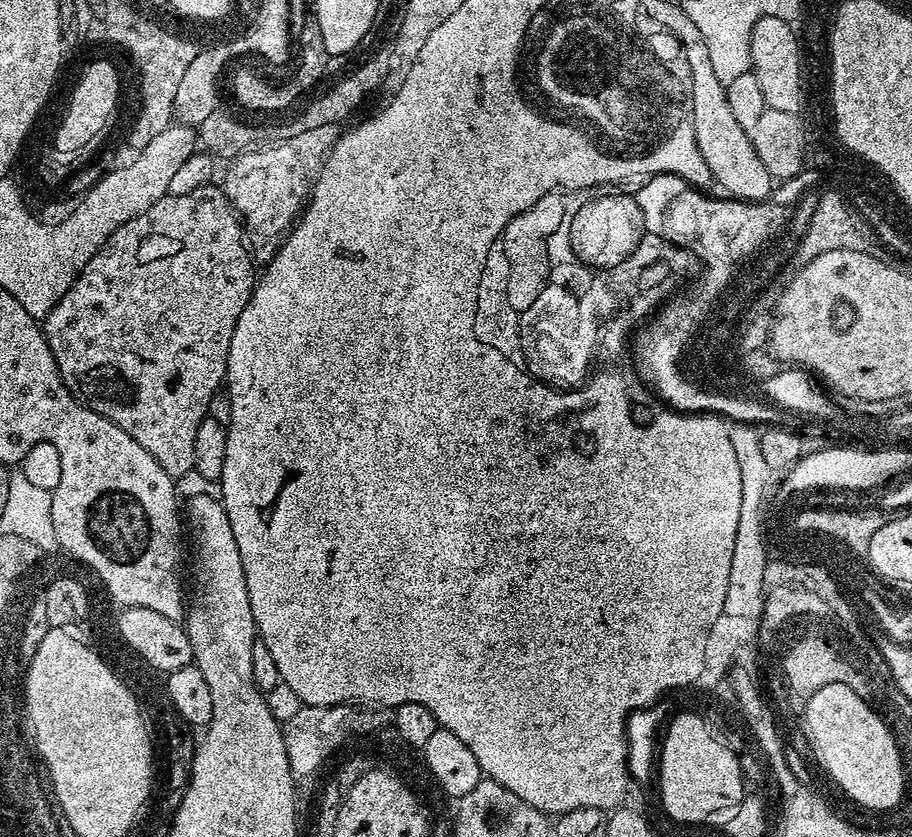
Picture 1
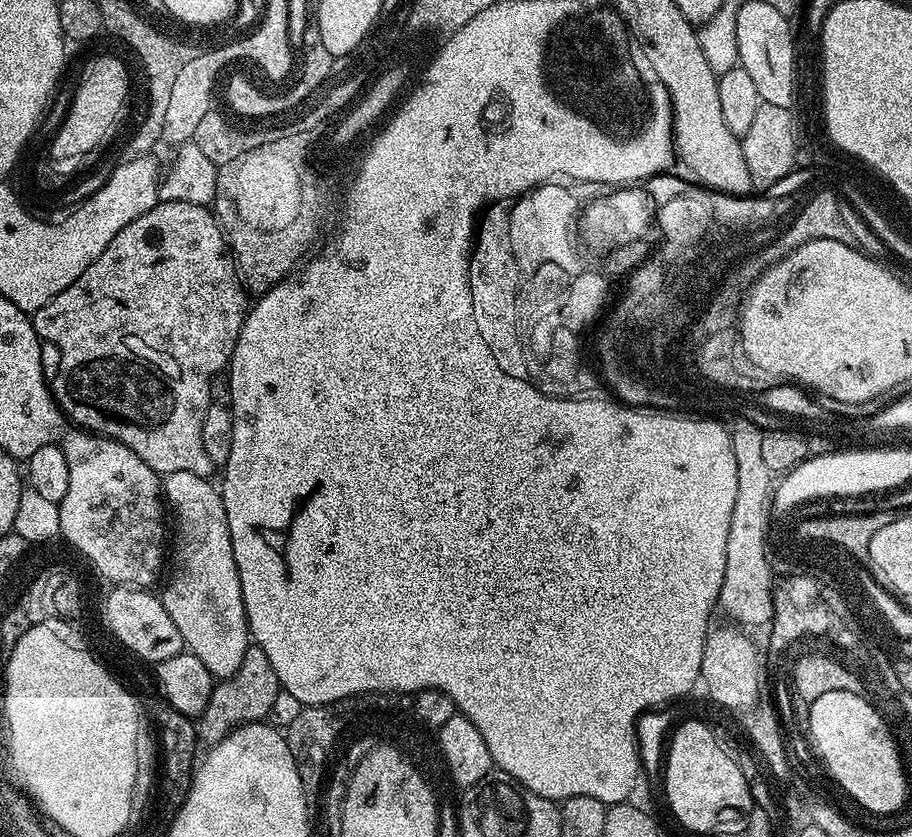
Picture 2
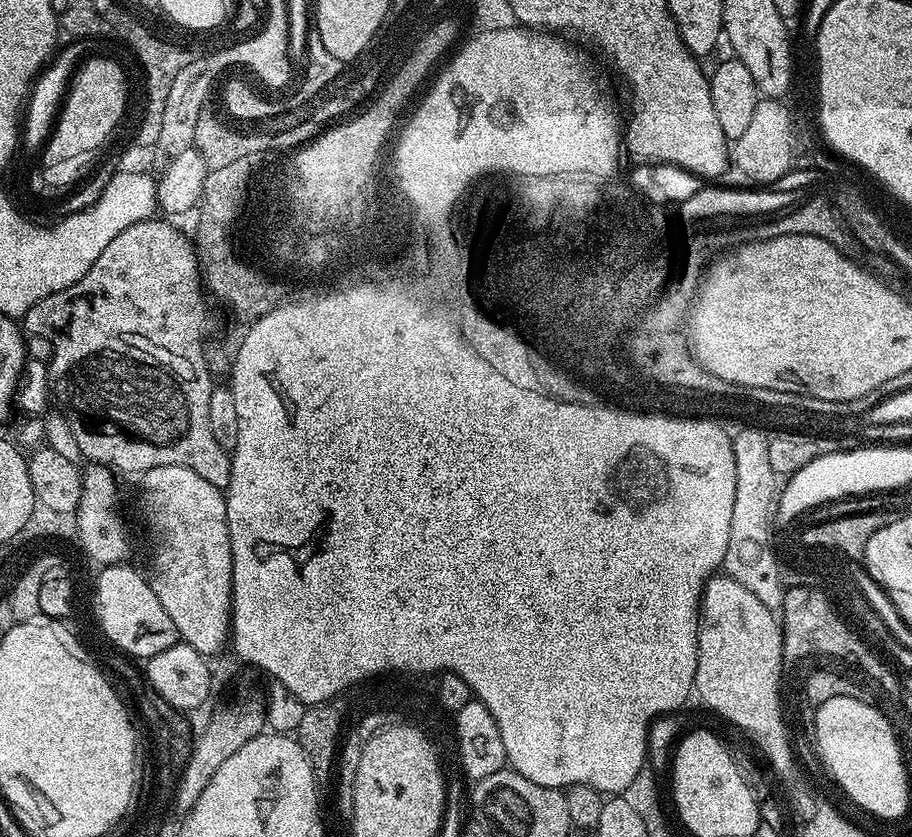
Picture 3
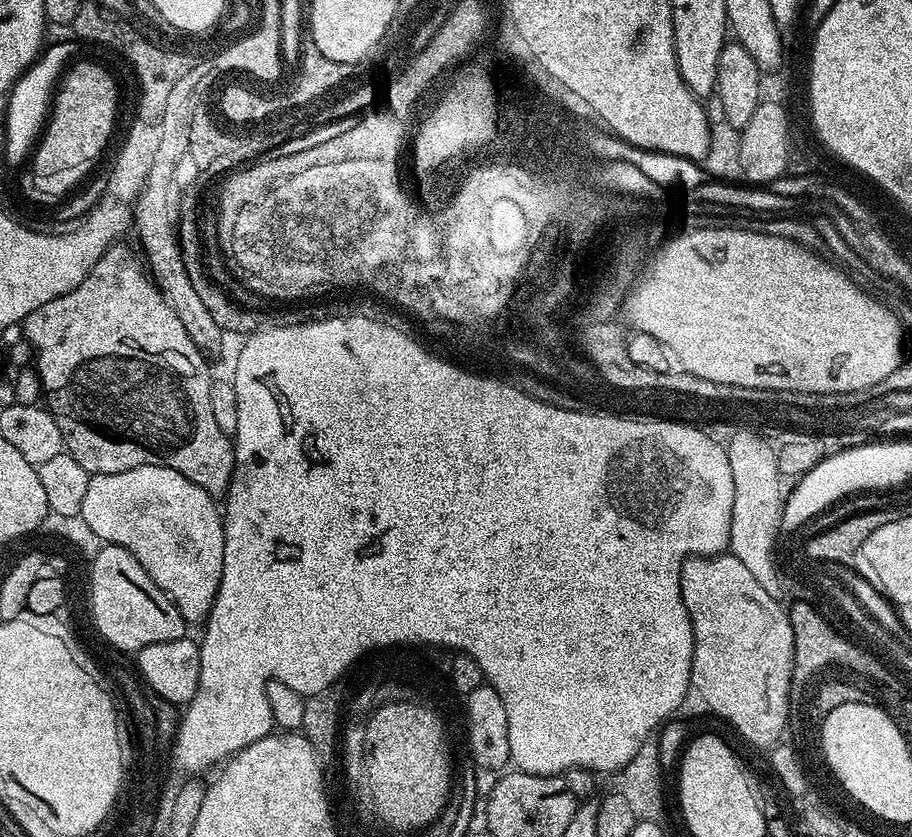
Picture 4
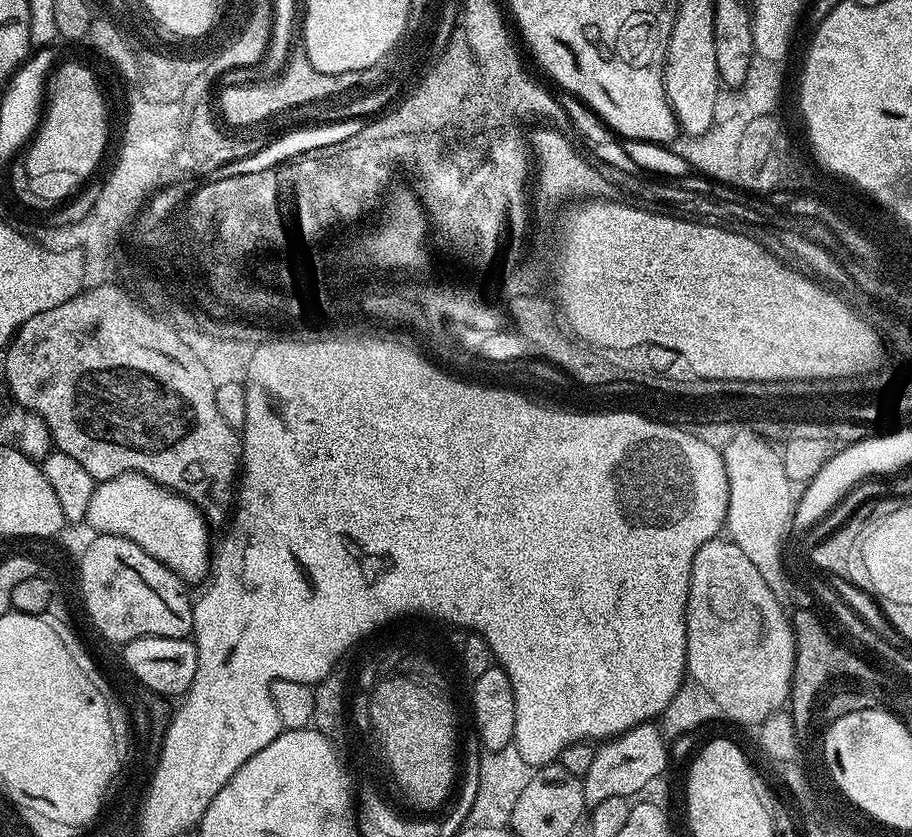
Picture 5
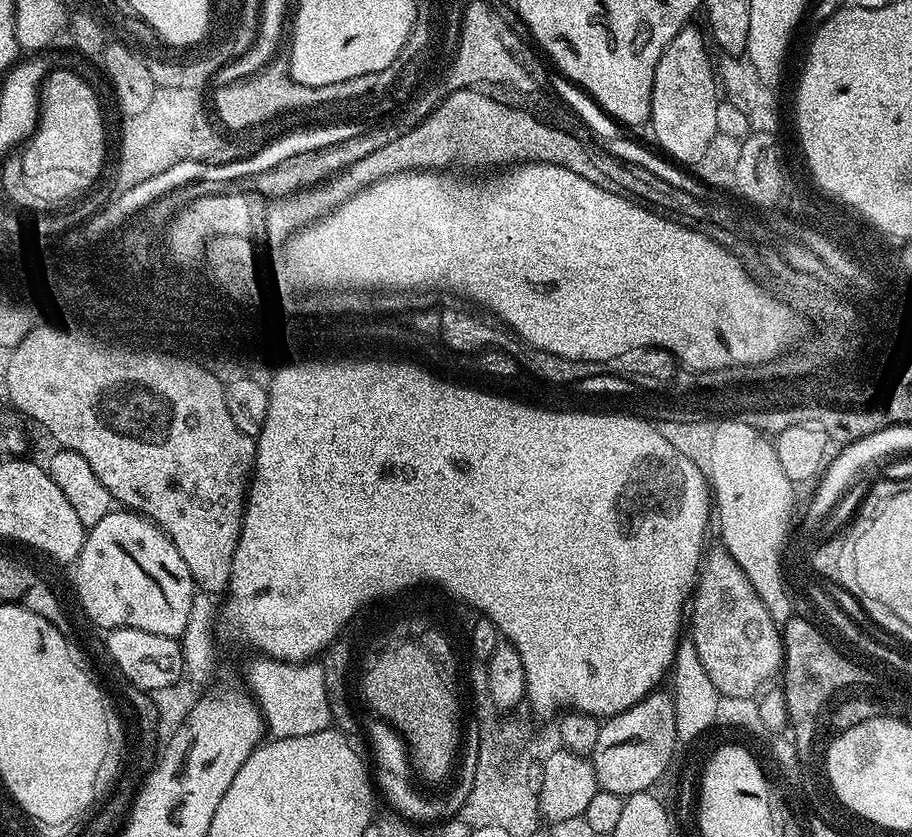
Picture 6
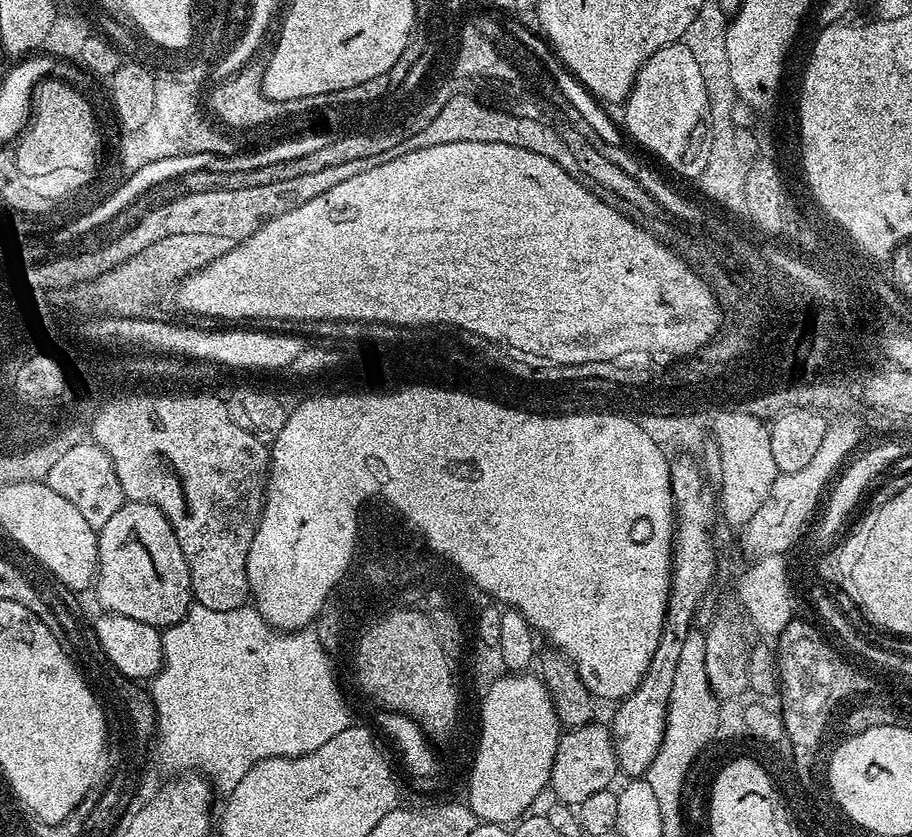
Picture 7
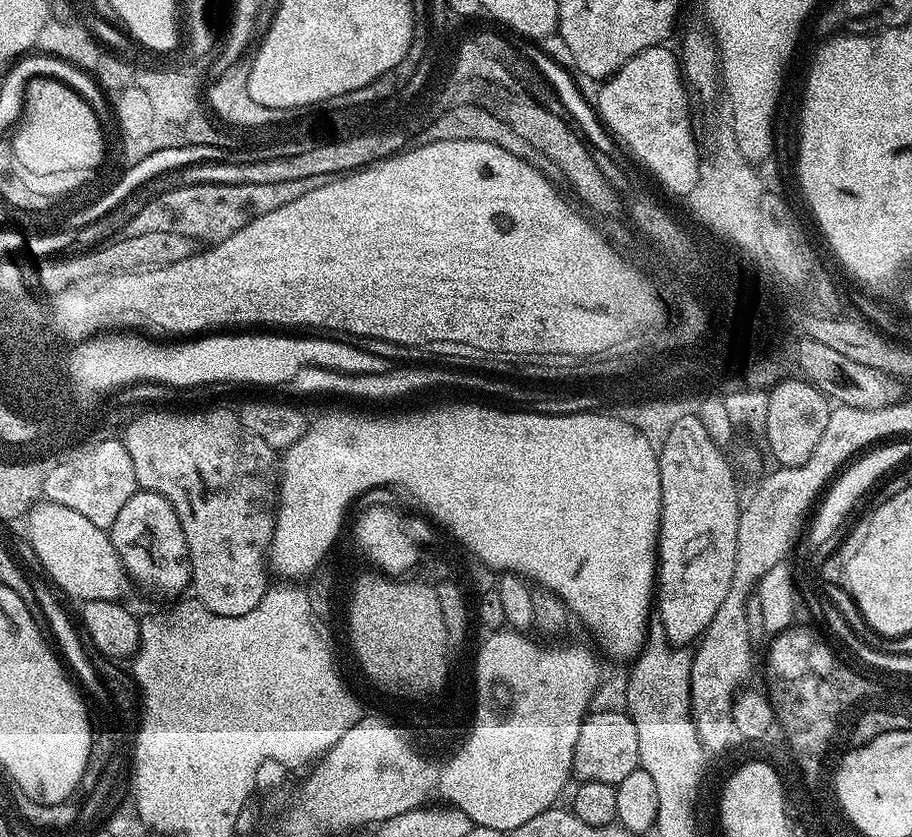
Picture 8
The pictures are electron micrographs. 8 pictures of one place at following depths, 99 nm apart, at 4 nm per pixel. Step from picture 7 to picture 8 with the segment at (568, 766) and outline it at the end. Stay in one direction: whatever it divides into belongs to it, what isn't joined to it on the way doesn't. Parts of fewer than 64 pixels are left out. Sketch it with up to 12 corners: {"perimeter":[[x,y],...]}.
{"perimeter":[[589,711],[574,742],[577,781],[618,785],[640,767],[627,711]]}

